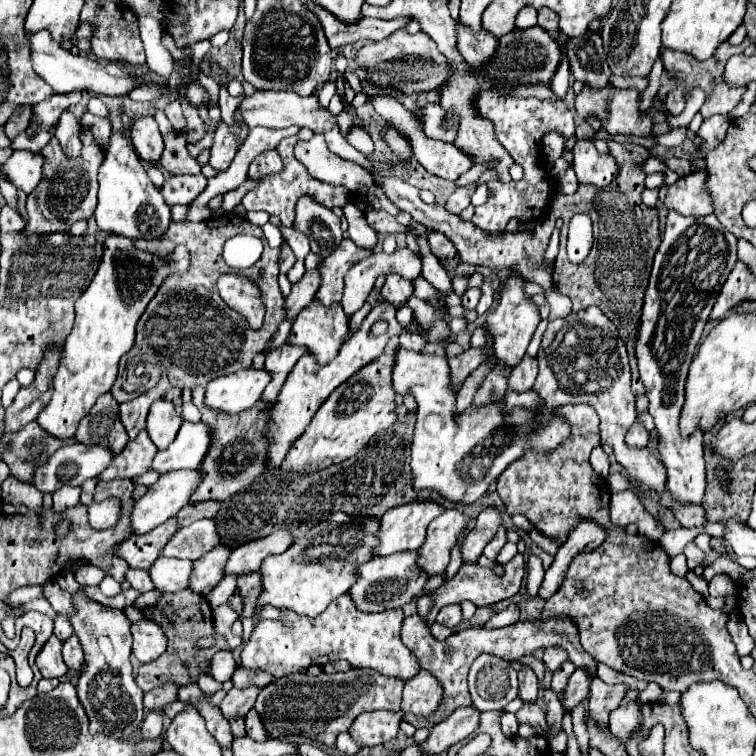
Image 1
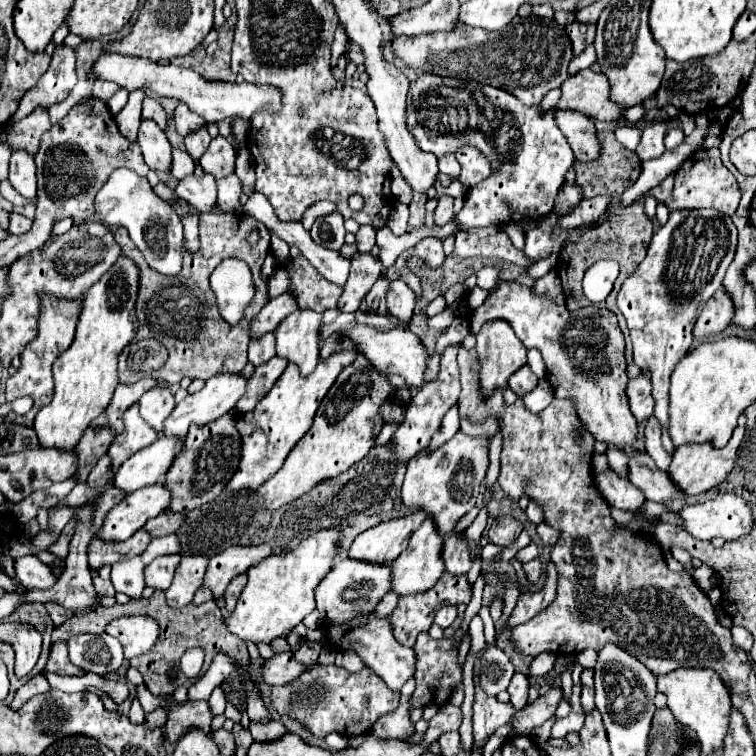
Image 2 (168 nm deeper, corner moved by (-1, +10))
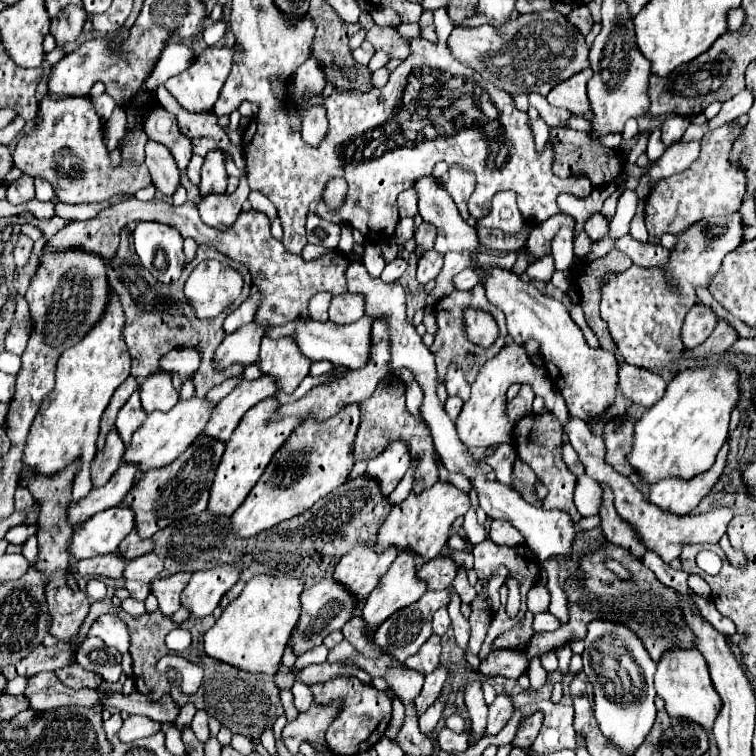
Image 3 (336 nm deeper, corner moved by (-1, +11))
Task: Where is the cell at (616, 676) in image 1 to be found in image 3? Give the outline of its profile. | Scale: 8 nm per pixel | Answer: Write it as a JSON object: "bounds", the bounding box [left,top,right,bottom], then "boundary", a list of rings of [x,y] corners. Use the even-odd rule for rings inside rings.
{"bounds":[655,649,721,733],"boundary":[[[671,649],[661,661],[657,663],[657,673],[655,673],[655,691],[659,697],[665,701],[665,709],[671,717],[675,719],[687,719],[697,725],[701,725],[707,733],[711,733],[713,723],[721,711],[721,697],[715,691],[711,677],[709,677],[709,667],[705,657],[691,649]]]}

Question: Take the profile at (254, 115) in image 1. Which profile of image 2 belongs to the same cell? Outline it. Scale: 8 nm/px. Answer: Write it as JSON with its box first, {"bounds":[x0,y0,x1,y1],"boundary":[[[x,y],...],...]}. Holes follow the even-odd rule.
{"bounds":[93,54,281,122],"boundary":[[[101,54],[95,64],[93,72],[99,80],[115,82],[125,90],[145,90],[157,96],[169,96],[185,102],[193,112],[201,114],[207,122],[219,122],[229,116],[241,116],[245,120],[251,118],[253,110],[267,108],[277,112],[281,108],[281,92],[273,86],[255,86],[255,84],[229,84],[229,82],[207,82],[195,70],[179,68],[173,64],[155,64],[147,58],[127,58],[121,54]]]}

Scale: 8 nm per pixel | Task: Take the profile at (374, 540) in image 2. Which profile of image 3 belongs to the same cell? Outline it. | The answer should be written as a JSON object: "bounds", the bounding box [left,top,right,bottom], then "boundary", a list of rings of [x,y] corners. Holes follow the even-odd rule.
{"bounds":[333,543,399,603],"boundary":[[[357,543],[347,555],[341,557],[333,577],[337,577],[343,585],[349,585],[349,589],[353,589],[357,597],[361,597],[361,603],[365,603],[365,597],[373,591],[377,581],[395,561],[397,553],[399,549],[395,549],[393,545],[389,545],[383,553],[377,553],[375,543]]]}

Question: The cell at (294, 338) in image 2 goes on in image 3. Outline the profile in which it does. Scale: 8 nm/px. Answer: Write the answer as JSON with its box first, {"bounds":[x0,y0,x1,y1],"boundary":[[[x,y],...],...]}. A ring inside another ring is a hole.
{"bounds":[259,337,311,393],"boundary":[[[263,337],[259,365],[263,373],[277,377],[277,385],[283,393],[293,393],[303,377],[309,375],[311,361],[299,351],[293,337]]]}

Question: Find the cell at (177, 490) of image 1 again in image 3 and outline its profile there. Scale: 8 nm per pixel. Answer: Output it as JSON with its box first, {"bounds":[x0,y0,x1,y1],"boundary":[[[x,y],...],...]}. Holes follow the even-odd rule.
{"bounds":[69,505,135,559],"boundary":[[[117,505],[85,521],[85,525],[73,533],[69,543],[69,553],[75,555],[77,559],[101,553],[113,553],[133,529],[135,529],[133,509]]]}

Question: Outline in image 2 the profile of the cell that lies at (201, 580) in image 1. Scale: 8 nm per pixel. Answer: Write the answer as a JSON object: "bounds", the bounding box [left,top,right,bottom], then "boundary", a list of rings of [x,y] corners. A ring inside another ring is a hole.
{"bounds":[165,556,207,608],"boundary":[[[183,556],[181,564],[177,566],[177,574],[173,576],[171,586],[165,590],[167,604],[171,608],[181,608],[185,604],[191,604],[193,594],[203,584],[205,568],[207,568],[205,556]]]}

